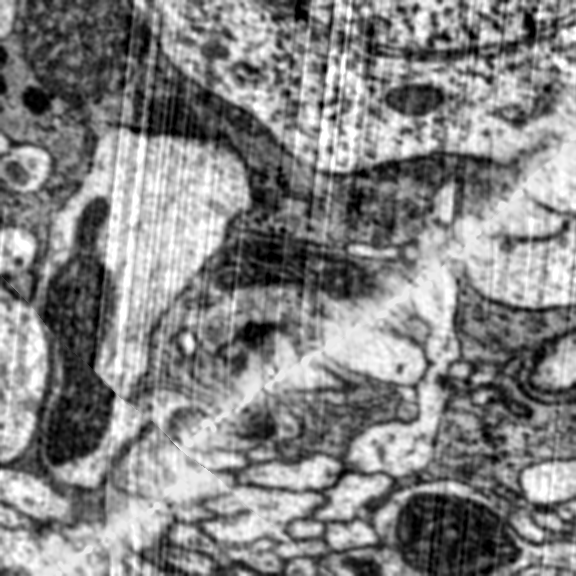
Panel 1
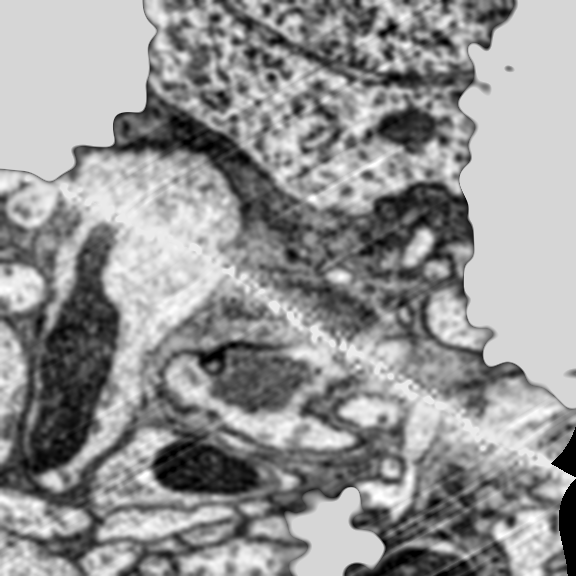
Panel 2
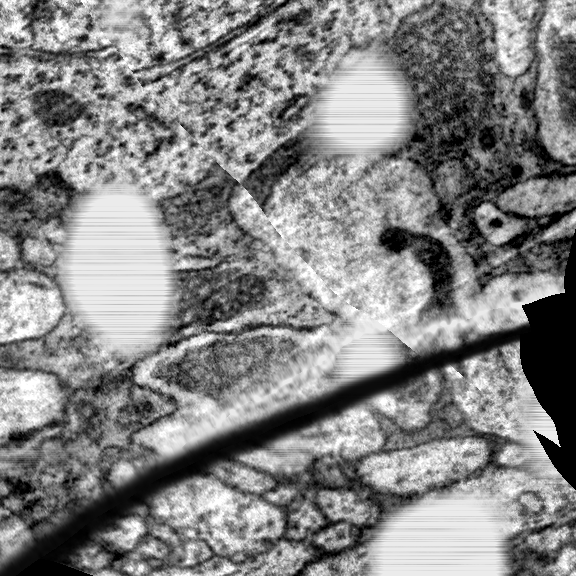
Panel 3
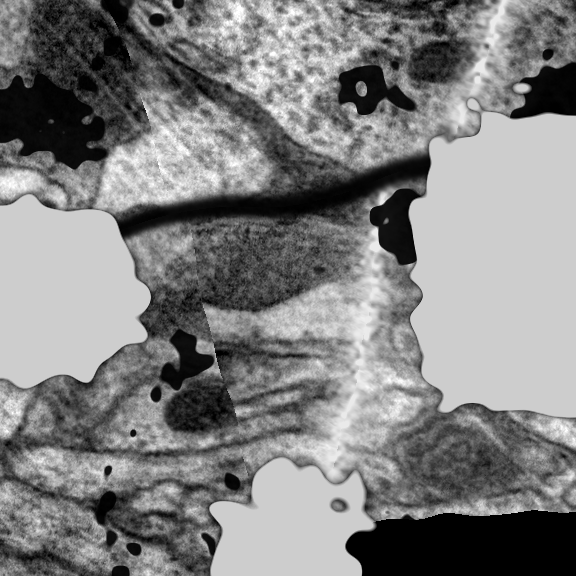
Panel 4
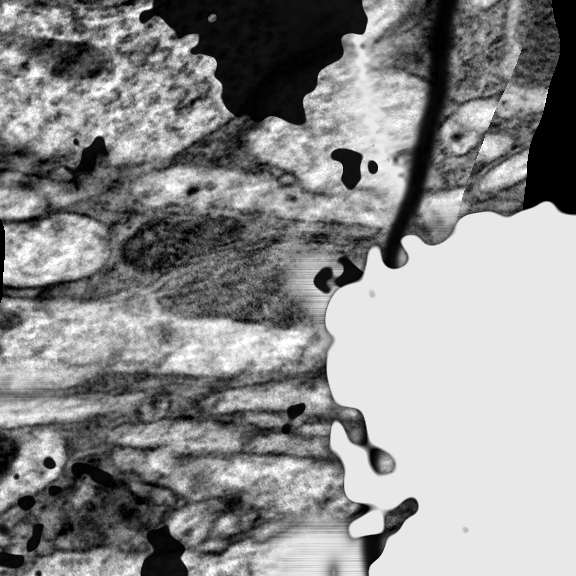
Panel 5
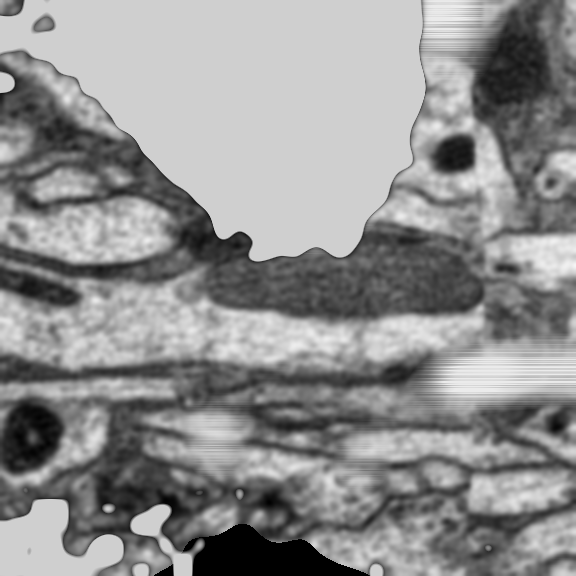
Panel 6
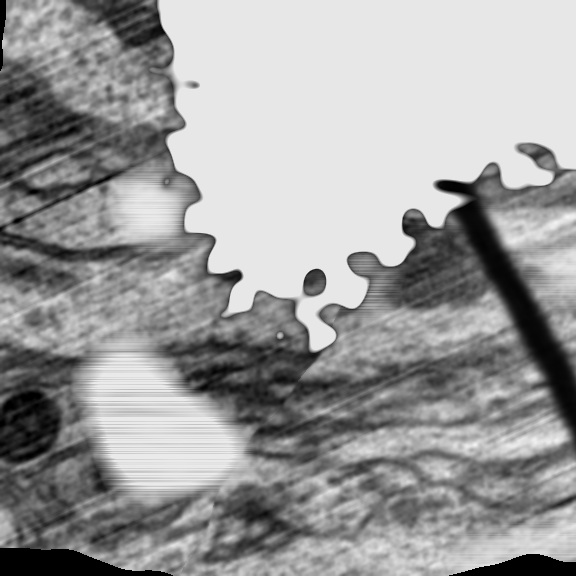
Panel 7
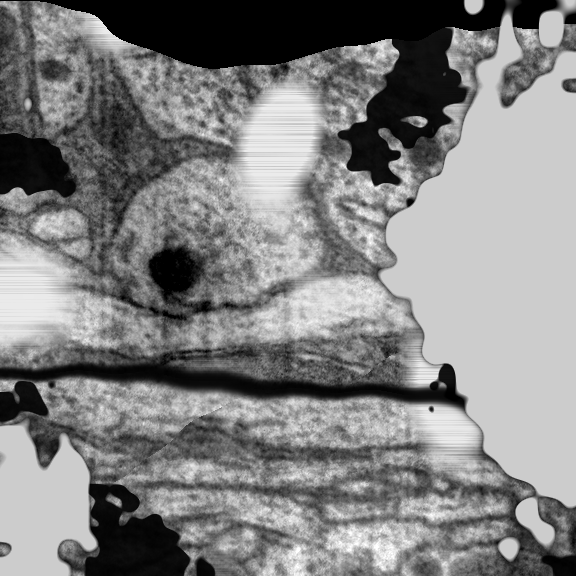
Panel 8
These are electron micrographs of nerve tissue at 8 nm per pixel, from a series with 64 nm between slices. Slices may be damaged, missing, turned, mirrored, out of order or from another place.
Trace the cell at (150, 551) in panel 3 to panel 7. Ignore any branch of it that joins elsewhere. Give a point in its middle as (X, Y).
(234, 527)

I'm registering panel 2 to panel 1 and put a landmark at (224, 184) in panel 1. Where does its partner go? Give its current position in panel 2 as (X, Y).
(203, 212)

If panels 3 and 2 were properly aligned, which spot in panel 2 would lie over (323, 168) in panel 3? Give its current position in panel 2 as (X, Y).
(182, 156)

